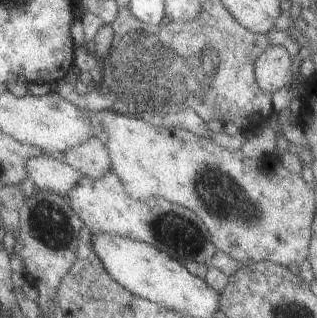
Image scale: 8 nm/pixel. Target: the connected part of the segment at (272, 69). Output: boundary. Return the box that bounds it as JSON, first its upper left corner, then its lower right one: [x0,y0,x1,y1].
[254,46,294,94]

